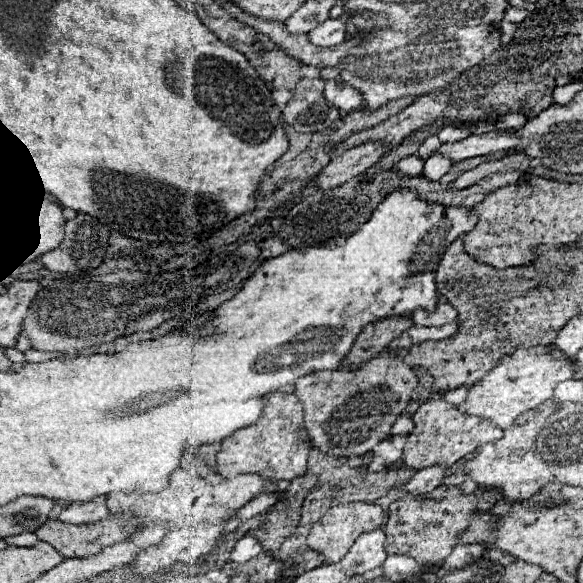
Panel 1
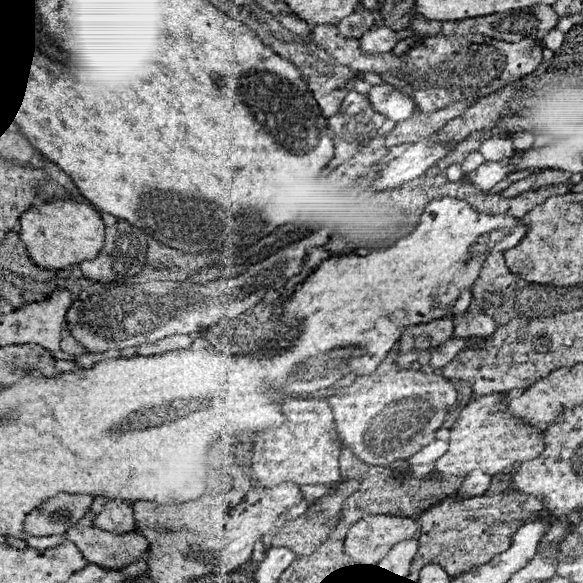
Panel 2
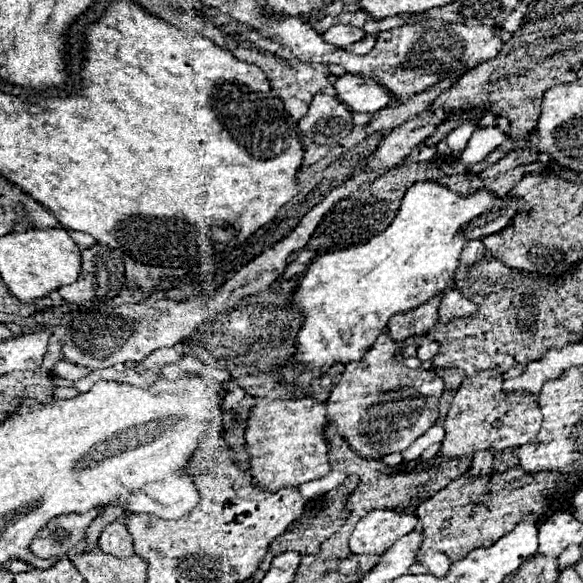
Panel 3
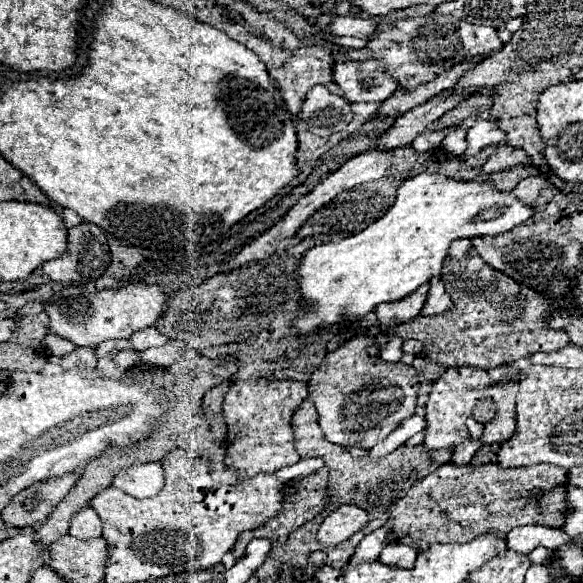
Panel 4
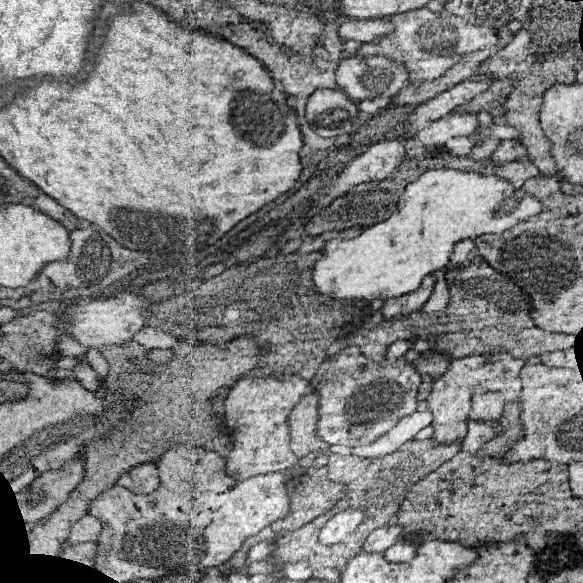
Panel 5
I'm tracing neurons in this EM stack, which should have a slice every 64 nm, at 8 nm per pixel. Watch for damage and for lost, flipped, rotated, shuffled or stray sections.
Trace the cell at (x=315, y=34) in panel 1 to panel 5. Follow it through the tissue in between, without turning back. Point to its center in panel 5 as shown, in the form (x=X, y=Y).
(x=363, y=31)

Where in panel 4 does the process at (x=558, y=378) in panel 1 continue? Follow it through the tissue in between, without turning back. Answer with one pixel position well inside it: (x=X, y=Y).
(x=571, y=357)

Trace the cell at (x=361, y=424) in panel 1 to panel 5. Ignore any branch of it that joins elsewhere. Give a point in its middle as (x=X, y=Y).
(x=359, y=400)

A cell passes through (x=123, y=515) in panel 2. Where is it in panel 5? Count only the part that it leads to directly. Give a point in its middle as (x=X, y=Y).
(x=88, y=530)

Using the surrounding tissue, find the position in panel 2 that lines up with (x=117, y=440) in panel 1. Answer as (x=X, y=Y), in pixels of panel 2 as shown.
(x=150, y=445)

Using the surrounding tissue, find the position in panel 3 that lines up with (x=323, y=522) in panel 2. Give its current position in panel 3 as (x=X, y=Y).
(x=323, y=523)

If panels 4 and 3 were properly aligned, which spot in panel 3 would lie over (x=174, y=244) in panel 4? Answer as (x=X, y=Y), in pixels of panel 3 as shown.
(x=189, y=262)

